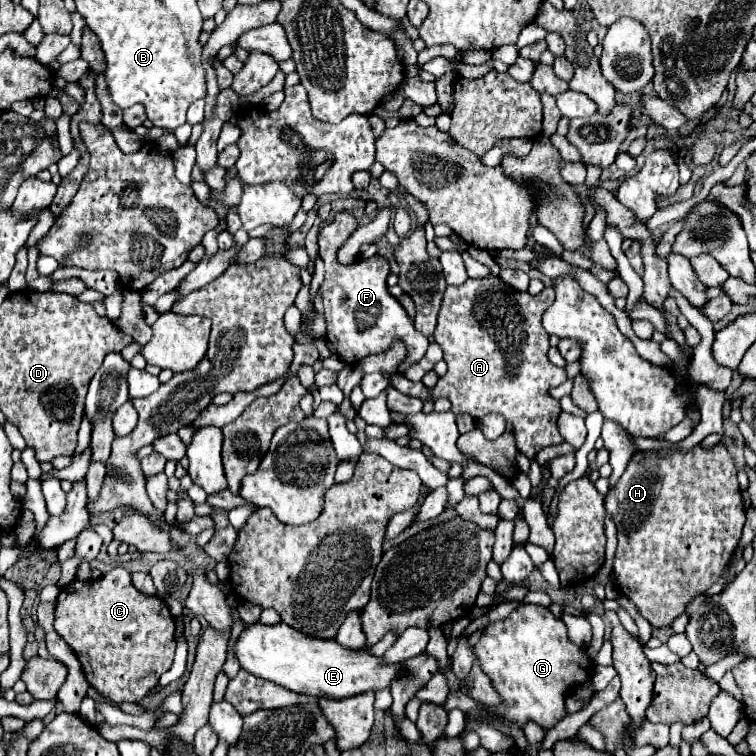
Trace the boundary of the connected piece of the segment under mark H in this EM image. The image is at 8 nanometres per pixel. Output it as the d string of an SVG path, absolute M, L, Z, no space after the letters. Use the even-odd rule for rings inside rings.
M698 443L692 449L646 453L638 463L634 455L632 461L634 469L624 473L606 495L606 513L618 529L618 549L612 565L616 591L628 597L652 627L670 627L698 593L706 591L720 579L740 543L746 511L736 477L738 469L730 451L722 443L712 449L704 449Z

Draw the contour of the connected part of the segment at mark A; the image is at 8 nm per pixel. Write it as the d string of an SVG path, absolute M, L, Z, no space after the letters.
M496 275L486 279L468 279L460 287L446 287L442 307L438 313L438 325L434 331L434 341L444 351L444 361L448 365L448 373L438 379L434 389L426 389L422 383L414 383L406 379L404 375L386 375L394 389L398 389L404 395L420 397L426 401L428 397L438 399L446 397L452 401L452 411L456 413L468 413L474 419L482 419L488 413L500 413L506 417L506 421L512 425L512 431L516 435L518 449L530 459L536 459L536 453L548 445L562 443L562 435L556 427L556 419L560 413L560 401L552 399L548 395L548 389L554 385L560 385L566 381L566 371L562 367L556 367L548 361L546 353L550 349L548 333L542 327L542 313L546 307L550 307L554 301L554 289L546 287L540 295L520 293L502 283Z

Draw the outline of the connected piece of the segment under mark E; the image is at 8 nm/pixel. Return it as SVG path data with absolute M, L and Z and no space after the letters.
M286 623L248 625L246 631L236 639L234 655L240 661L240 667L256 677L262 677L296 693L326 699L344 699L366 691L380 691L388 687L392 679L396 679L402 671L400 665L380 665L380 659L370 655L368 649L350 651L346 647L340 647L340 643L336 643L334 639L314 639L302 635Z

